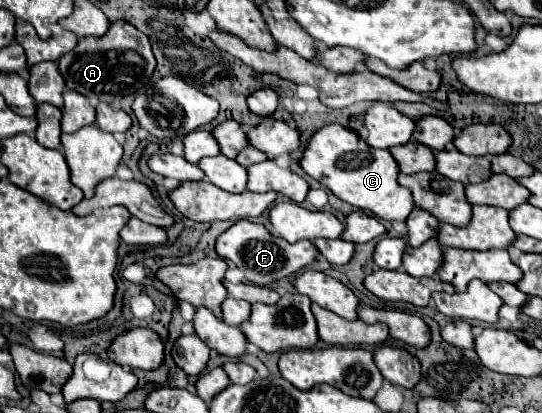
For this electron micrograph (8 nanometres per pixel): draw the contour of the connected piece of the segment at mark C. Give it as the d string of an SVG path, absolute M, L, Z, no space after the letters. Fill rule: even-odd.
M330 123L320 127L310 139L300 157L300 167L306 175L328 187L338 199L368 211L386 221L404 221L414 209L412 193L398 185L398 165L386 149L372 149L364 145L354 131Z

